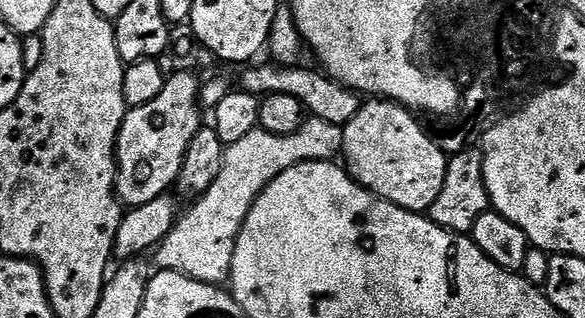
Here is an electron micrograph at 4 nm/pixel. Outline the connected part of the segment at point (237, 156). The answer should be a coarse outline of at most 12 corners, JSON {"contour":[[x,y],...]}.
{"contour":[[260,126],[155,249],[204,284],[233,275],[251,206],[279,174],[342,155],[344,127]]}

